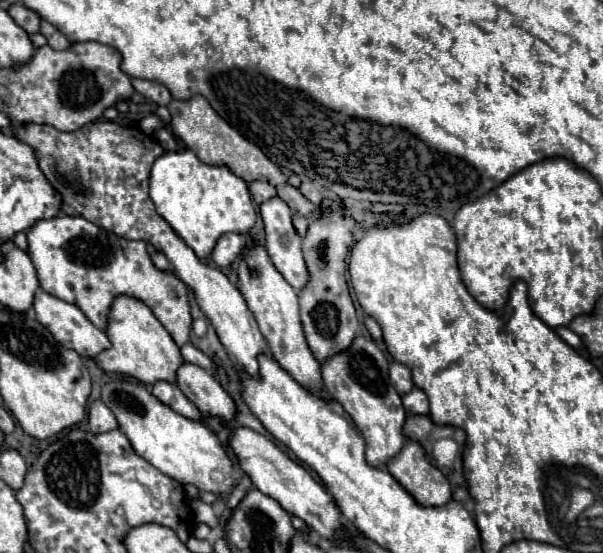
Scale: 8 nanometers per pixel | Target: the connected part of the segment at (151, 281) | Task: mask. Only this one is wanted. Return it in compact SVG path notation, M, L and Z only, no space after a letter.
M57 215L47 221L37 221L27 231L27 243L41 287L53 297L75 303L95 327L105 331L113 301L119 295L127 295L145 301L177 345L187 343L191 333L187 287L175 273L159 271L153 265L145 241L119 237L85 217Z

